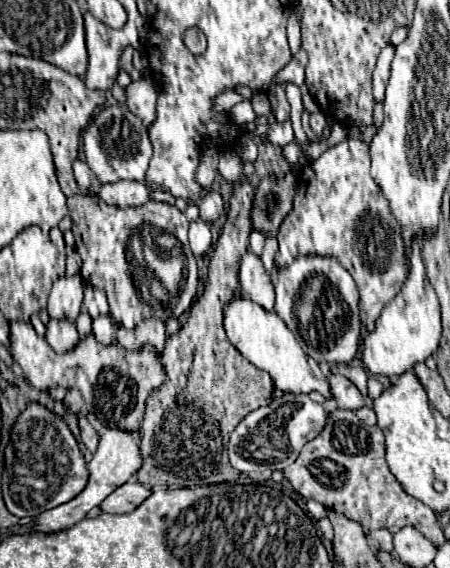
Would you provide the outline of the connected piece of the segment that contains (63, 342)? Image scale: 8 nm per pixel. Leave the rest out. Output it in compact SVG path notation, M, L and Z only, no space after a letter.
M50 320L46 326L46 342L58 352L68 352L72 350L78 342L78 330L74 324L70 324L68 320Z

